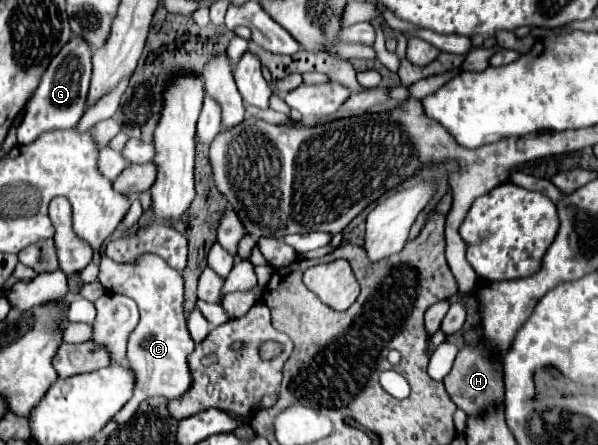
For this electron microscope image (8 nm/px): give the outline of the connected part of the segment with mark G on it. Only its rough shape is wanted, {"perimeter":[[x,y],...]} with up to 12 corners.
{"perimeter":[[72,34],[40,78],[18,144],[86,110],[90,44]]}

